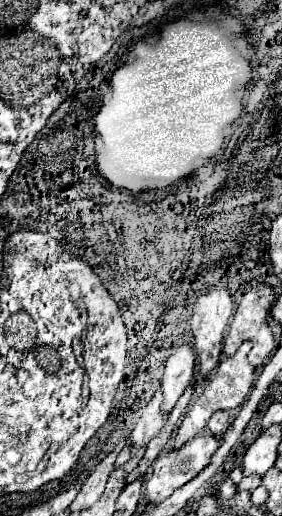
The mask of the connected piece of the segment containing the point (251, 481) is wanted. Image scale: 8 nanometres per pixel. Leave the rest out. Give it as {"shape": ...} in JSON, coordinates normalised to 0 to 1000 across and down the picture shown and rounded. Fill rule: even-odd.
{"shape":[[[876,921],[840,940],[840,952],[904,952],[926,940],[926,921]]]}

